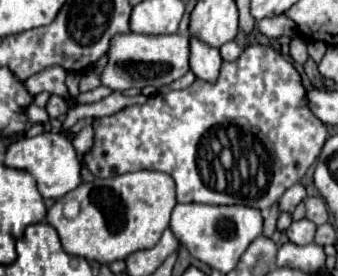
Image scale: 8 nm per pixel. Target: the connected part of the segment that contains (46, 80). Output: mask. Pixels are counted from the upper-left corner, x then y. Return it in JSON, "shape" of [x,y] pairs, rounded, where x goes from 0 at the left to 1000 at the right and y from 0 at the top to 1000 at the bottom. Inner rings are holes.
{"shape":[[[154,243],[154,250],[130,250],[107,272],[95,272],[83,293],[71,293],[71,315],[95,351],[107,351],[124,330],[142,330],[142,337],[160,337],[178,351],[201,351],[189,286],[195,286],[195,257],[183,243]]]}

